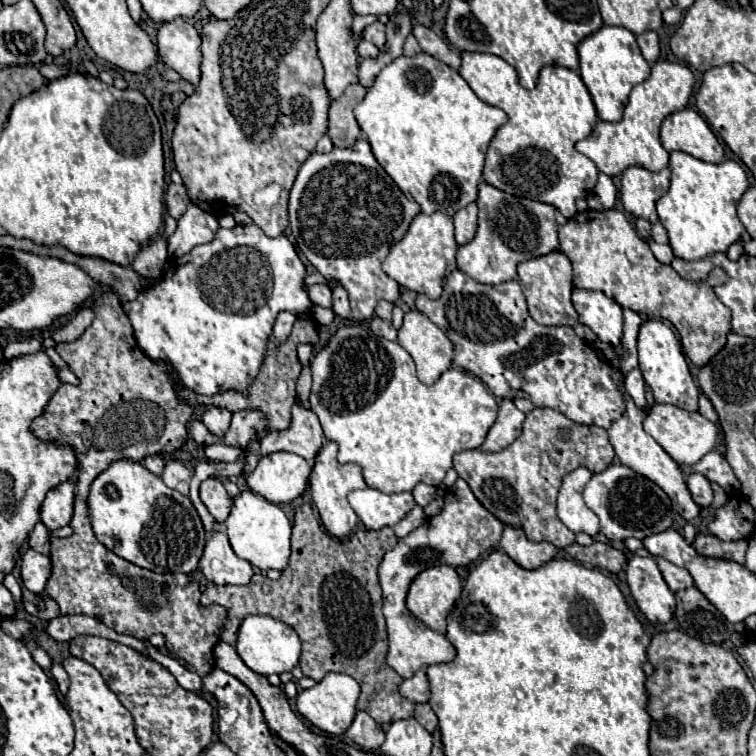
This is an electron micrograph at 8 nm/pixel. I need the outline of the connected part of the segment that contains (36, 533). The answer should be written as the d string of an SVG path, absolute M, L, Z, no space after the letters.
M38 522L30 534L30 540L28 540L30 548L34 548L36 552L40 554L50 554L50 530L44 526L44 522Z

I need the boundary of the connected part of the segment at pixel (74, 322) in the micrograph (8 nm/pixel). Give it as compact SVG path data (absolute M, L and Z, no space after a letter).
M82 308L64 328L54 332L54 342L60 344L60 342L72 342L72 340L80 338L80 334L90 326L90 322L92 322L92 310Z

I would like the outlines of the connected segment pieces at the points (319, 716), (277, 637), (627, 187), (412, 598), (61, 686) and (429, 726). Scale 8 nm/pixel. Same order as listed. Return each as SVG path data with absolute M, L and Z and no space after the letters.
M330 672L326 674L316 686L302 690L296 698L298 712L308 718L316 728L328 732L328 734L342 734L354 720L356 714L356 702L360 696L360 684L342 672Z
M250 614L240 624L236 652L240 654L240 658L244 660L248 668L252 668L254 672L262 676L270 676L270 674L282 674L282 672L292 670L298 664L300 646L302 642L298 634L294 632L294 628L290 628L282 620L272 618L268 614Z
M628 166L620 176L622 202L628 212L642 216L652 224L658 222L656 200L668 192L670 186L670 168L660 172L650 172L642 166Z
M432 566L420 572L410 588L406 606L434 632L446 632L446 616L460 596L462 584L452 566Z
M52 664L52 676L54 676L54 680L56 680L56 684L58 684L58 690L62 692L62 694L66 694L68 692L68 674L66 674L66 670L60 666L60 664Z
M416 704L416 714L414 714L414 718L416 718L428 732L432 732L432 730L438 726L438 718L436 718L436 714L432 712L430 704Z

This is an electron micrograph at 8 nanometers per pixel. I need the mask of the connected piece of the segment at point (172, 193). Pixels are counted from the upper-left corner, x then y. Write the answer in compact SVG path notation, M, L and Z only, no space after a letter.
M170 184L166 194L164 194L164 202L166 202L168 214L178 220L192 200L188 198L188 192L186 192L184 184Z

